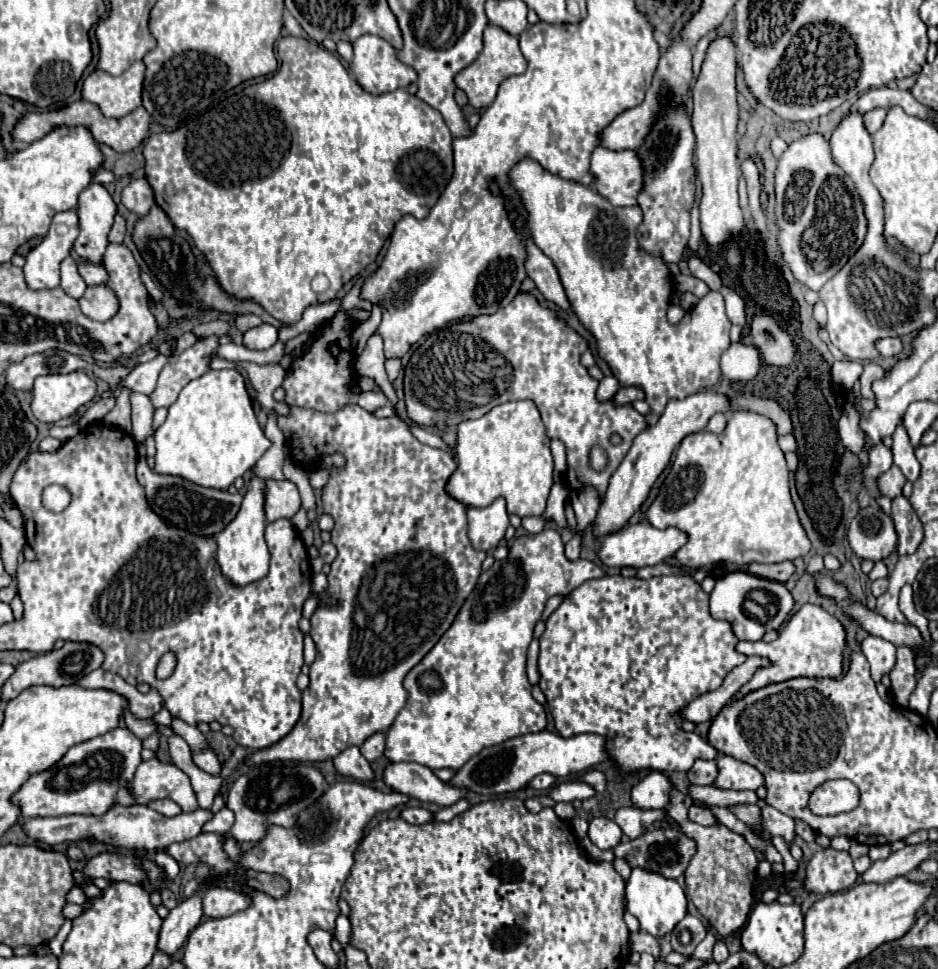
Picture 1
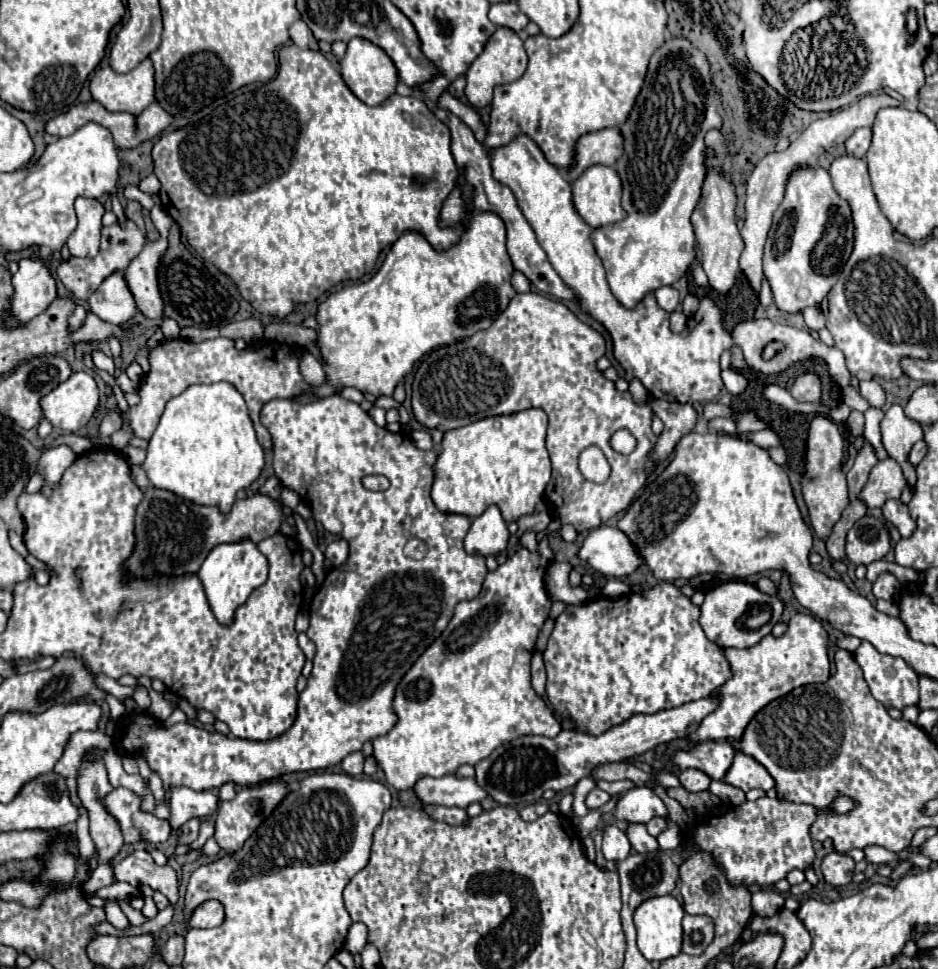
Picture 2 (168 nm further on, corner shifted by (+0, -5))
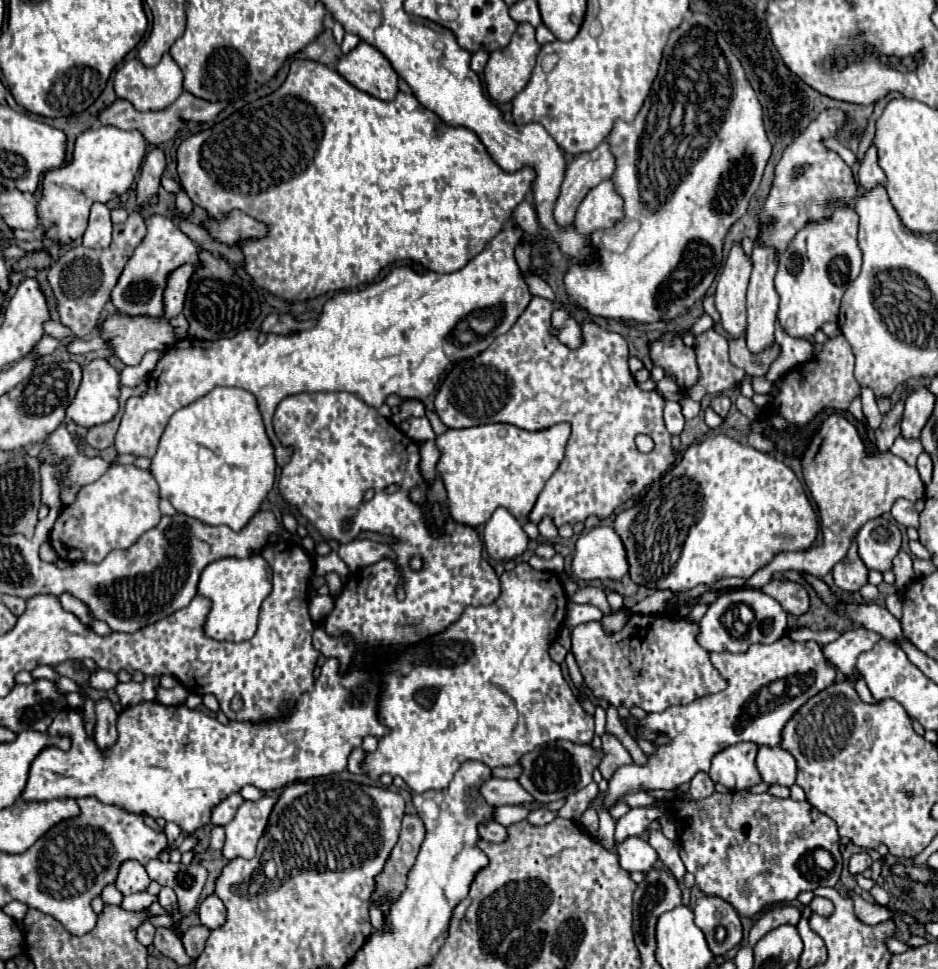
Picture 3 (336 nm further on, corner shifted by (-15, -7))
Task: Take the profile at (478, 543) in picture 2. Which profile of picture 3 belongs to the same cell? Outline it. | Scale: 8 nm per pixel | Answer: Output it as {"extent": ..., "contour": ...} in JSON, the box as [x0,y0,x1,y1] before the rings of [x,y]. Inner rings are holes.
{"extent":[483,507,529,561],"contour":[[[499,507],[483,529],[485,551],[495,561],[509,561],[525,553],[529,537],[521,523],[503,507]]]}

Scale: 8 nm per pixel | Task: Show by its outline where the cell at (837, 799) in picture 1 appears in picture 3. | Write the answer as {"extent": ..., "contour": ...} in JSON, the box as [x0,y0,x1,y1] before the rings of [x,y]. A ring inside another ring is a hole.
{"extent":[623,791,843,919],"contour":[[[715,791],[711,797],[701,799],[701,801],[695,801],[695,799],[689,799],[689,797],[687,797],[687,799],[657,799],[657,797],[651,797],[651,795],[647,795],[647,793],[633,793],[633,795],[627,795],[623,801],[625,801],[629,807],[667,807],[667,809],[671,811],[671,815],[675,817],[677,825],[679,825],[679,837],[681,837],[681,839],[677,839],[679,855],[681,855],[681,859],[683,859],[683,863],[685,863],[685,867],[687,867],[687,871],[695,877],[695,885],[699,887],[699,891],[703,891],[703,893],[707,893],[707,895],[723,897],[725,901],[729,901],[729,903],[737,909],[737,913],[739,913],[741,917],[751,919],[751,917],[755,917],[757,913],[765,911],[767,907],[771,907],[771,905],[775,905],[775,903],[791,903],[791,901],[795,901],[801,891],[815,891],[817,887],[835,887],[837,881],[839,881],[839,875],[841,875],[841,869],[843,869],[843,857],[841,857],[841,851],[839,851],[837,825],[835,825],[835,821],[833,821],[831,817],[823,815],[819,809],[811,807],[811,803],[807,803],[807,801],[779,799],[779,797],[773,797],[773,795],[769,795],[769,793],[759,793],[759,795],[755,795],[755,793],[751,793],[751,791],[729,791],[729,793],[717,793],[717,791]],[[819,847],[821,847],[821,849],[827,849],[827,851],[833,855],[833,859],[835,859],[835,869],[833,869],[833,871],[825,871],[825,869],[821,869],[821,867],[815,865],[813,851],[819,849]]]}

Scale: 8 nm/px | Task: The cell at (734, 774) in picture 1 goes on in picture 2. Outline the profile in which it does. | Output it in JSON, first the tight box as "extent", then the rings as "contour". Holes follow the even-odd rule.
{"extent":[722,753,774,791],"contour":[[[736,753],[732,767],[728,769],[728,773],[724,775],[722,781],[732,787],[738,787],[742,791],[750,791],[750,789],[768,791],[774,787],[774,781],[768,775],[768,771],[758,761],[754,761],[752,757],[748,757],[744,753]]]}

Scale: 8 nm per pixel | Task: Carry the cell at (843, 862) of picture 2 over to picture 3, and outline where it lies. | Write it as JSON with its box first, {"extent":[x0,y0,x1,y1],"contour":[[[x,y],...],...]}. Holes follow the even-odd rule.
{"extent":[849,851,873,875],"contour":[[[861,851],[861,853],[855,853],[855,855],[851,857],[851,861],[849,861],[849,871],[851,871],[853,875],[857,875],[857,873],[863,873],[865,869],[869,869],[871,865],[873,865],[871,855],[869,855],[867,851]]]}

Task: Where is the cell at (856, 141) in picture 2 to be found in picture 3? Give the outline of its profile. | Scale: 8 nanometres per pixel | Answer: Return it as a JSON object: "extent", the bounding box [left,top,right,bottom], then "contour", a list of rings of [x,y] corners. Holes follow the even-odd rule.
{"extent":[859,145,887,189],"contour":[[[871,145],[861,167],[859,167],[859,185],[863,189],[871,189],[875,185],[885,185],[887,177],[883,173],[883,169],[877,165],[877,149]]]}

